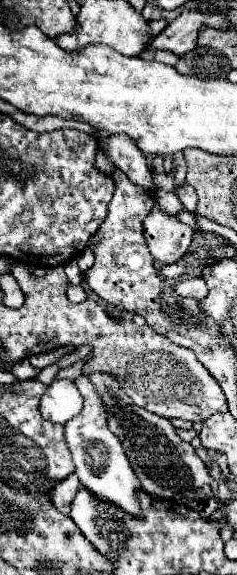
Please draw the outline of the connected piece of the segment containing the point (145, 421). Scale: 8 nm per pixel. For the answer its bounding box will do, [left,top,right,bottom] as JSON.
[90,375,210,499]

